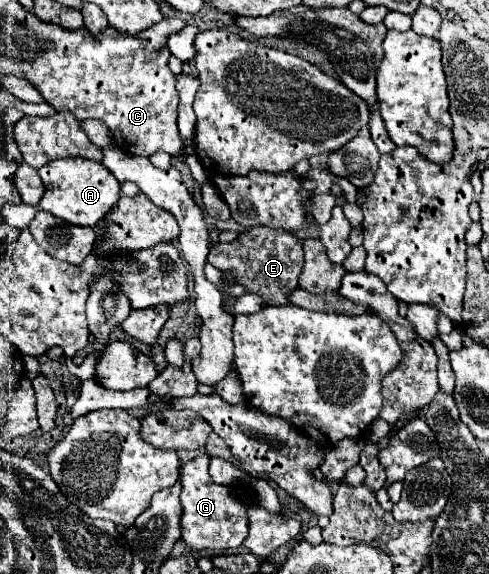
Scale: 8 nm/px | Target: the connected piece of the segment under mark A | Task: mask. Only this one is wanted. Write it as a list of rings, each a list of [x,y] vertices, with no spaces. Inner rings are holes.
[[[64,158],[56,162],[48,162],[48,166],[42,166],[38,170],[46,192],[38,204],[40,210],[50,212],[52,216],[66,220],[76,226],[90,226],[96,228],[96,224],[110,212],[110,208],[120,198],[120,184],[110,174],[106,166],[94,160],[86,158]]]

